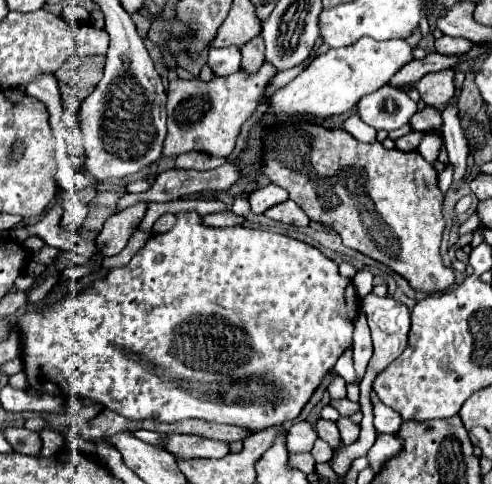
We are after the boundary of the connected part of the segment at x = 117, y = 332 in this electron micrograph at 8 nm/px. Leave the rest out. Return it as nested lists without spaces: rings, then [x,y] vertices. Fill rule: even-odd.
[[[180,211],[176,213],[176,225],[166,233],[152,235],[128,265],[110,269],[104,277],[96,277],[92,289],[84,289],[76,297],[64,297],[52,305],[32,307],[30,311],[26,309],[20,313],[16,325],[20,327],[20,357],[24,361],[24,373],[28,377],[28,385],[36,391],[60,399],[84,397],[106,405],[110,411],[126,419],[156,419],[164,423],[204,419],[214,423],[242,425],[250,431],[258,431],[272,425],[282,425],[302,411],[328,369],[332,369],[344,349],[352,345],[356,313],[356,289],[352,281],[342,277],[338,273],[338,265],[324,257],[316,247],[272,231],[248,227],[208,227],[202,223],[202,215],[196,211]]]

